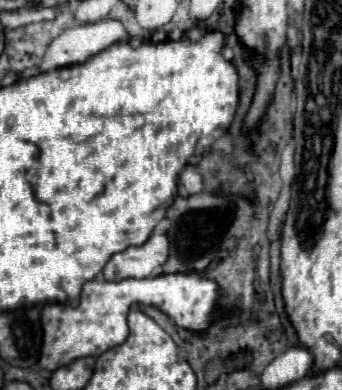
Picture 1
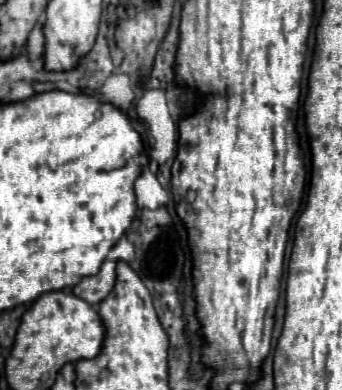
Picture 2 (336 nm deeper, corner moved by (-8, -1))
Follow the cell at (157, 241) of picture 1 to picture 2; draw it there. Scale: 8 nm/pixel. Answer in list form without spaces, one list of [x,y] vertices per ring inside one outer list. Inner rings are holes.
[[[106,260],[96,276],[80,280],[80,284],[74,286],[74,294],[86,300],[92,306],[98,306],[114,288],[116,282],[116,262]]]

